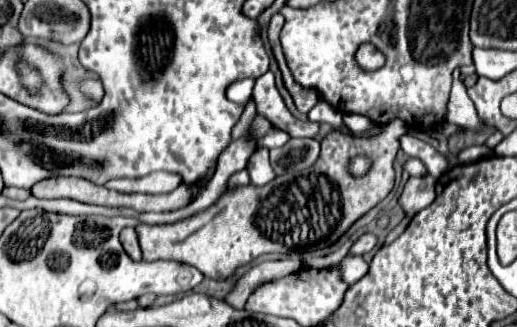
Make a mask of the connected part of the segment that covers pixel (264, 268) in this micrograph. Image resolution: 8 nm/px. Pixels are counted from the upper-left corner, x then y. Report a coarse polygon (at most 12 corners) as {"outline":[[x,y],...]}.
{"outline":[[300,259],[264,261],[252,267],[226,297],[242,309],[262,285],[300,269]]}

